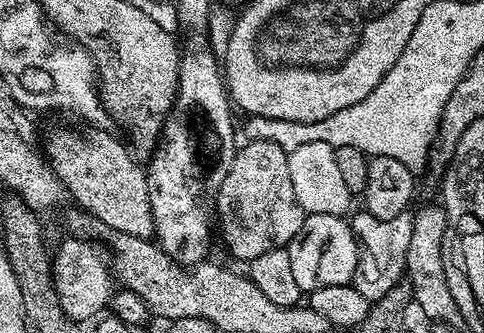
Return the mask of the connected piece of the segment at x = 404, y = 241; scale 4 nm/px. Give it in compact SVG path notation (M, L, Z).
M358 210L357 216L352 216L351 226L357 237L358 253L355 265L355 277L352 286L363 293L371 301L381 299L390 292L395 284L402 282L406 274L405 262L407 249L411 245L411 225L413 218L410 214L400 215L391 221L379 221L379 217L371 217L367 210Z

